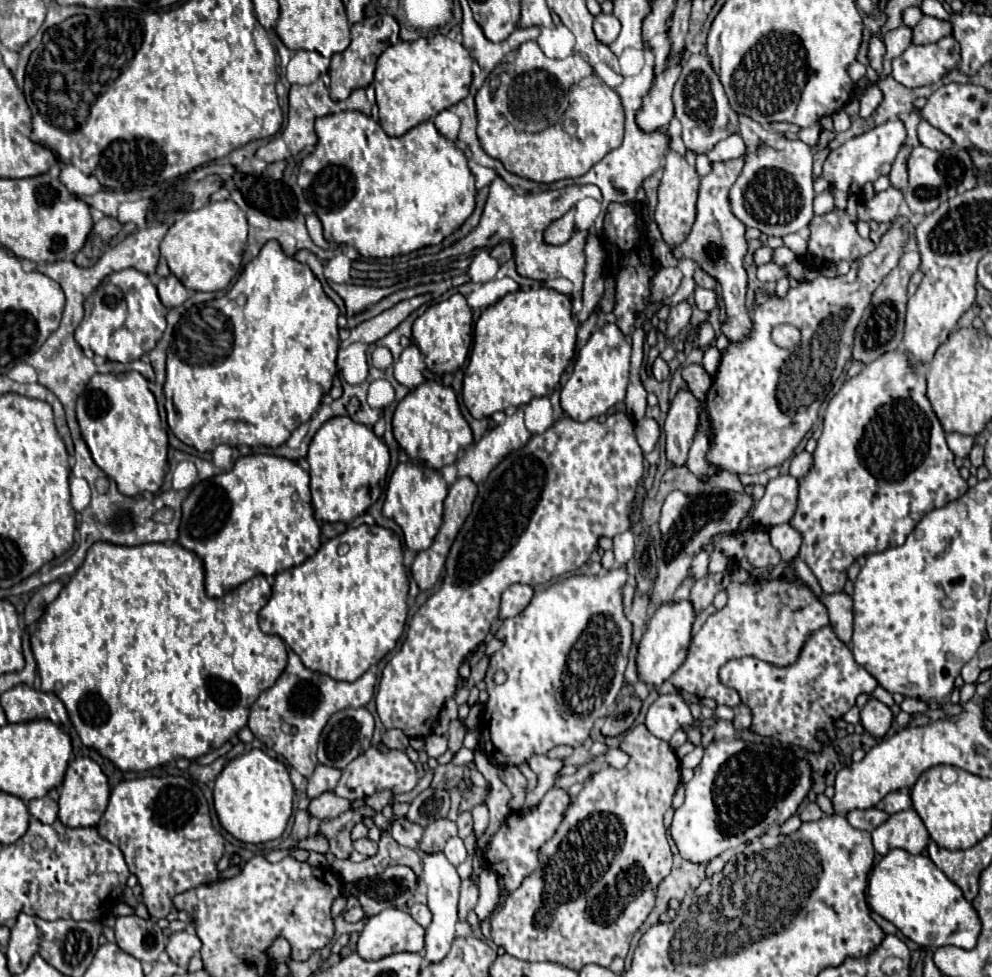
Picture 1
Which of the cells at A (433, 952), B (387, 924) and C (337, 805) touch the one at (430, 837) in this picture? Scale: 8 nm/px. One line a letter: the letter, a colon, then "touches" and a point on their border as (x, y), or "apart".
A: touches (431, 850)
B: apart
C: apart

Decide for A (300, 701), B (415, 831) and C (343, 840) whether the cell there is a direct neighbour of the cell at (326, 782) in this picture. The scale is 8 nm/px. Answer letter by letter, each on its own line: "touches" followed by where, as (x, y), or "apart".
A: touches (313, 771)
B: apart
C: apart

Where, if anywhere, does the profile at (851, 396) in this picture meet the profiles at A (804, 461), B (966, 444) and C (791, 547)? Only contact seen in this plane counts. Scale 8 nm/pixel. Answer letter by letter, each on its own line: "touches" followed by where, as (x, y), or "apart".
A: touches (810, 470)
B: touches (949, 447)
C: touches (800, 535)

